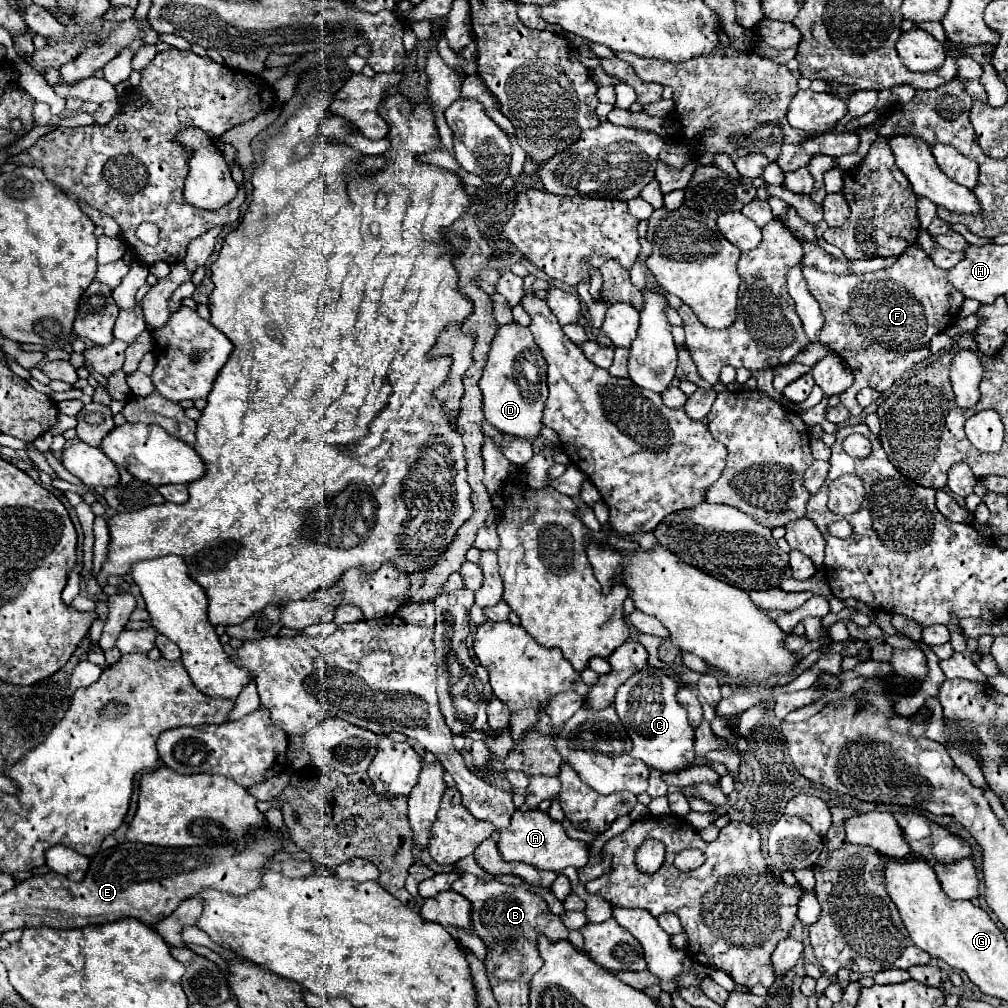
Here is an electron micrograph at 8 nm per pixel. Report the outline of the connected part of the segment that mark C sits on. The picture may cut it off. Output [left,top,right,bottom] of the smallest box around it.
[614,664,694,772]

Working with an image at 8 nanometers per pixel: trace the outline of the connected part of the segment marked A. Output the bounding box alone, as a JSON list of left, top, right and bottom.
[496,810,590,872]

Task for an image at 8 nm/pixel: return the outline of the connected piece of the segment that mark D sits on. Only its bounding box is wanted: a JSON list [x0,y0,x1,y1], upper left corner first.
[478,322,548,440]

